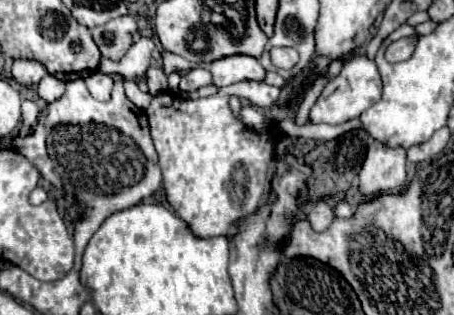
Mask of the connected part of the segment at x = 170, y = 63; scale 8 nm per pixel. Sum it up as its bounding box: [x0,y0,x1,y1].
[163,52,195,74]

